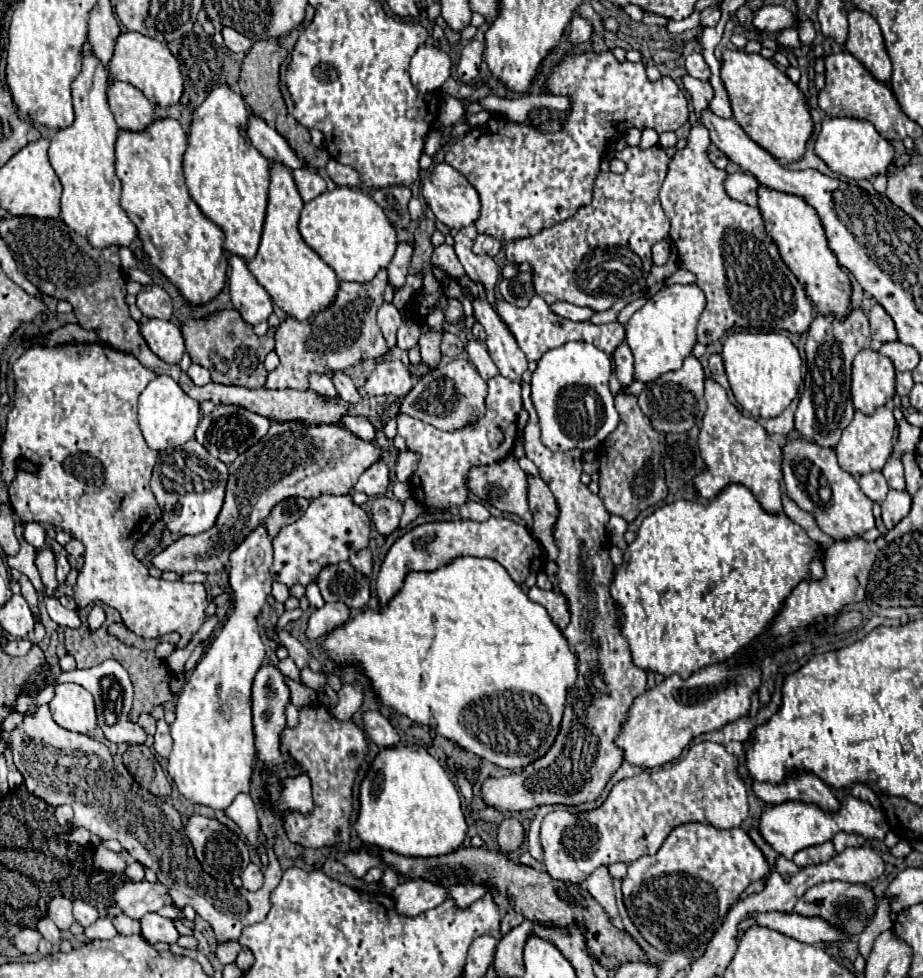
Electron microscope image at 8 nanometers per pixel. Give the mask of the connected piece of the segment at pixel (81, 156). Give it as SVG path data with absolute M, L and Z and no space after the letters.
M86 42L82 46L82 70L72 82L76 120L72 126L56 132L48 150L50 164L64 186L60 218L94 248L130 246L138 234L136 226L120 206L120 180L114 172L114 142L118 136L118 124L108 108L106 88L108 72L94 56L90 42Z

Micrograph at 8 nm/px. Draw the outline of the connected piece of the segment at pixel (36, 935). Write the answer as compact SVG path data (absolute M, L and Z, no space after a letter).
M24 928L20 934L16 934L14 938L14 946L22 952L22 954L36 954L38 942L42 940L42 934L38 930L32 928Z

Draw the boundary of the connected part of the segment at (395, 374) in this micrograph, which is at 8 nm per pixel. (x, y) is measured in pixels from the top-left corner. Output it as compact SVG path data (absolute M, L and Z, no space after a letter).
M382 360L366 378L364 390L366 394L374 396L394 394L396 398L404 398L414 388L414 384L416 378L400 360Z

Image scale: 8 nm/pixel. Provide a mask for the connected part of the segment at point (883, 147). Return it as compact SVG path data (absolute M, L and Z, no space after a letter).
M830 118L824 122L814 150L830 166L830 170L846 176L848 180L864 180L884 174L892 166L894 158L894 146L882 138L868 120L858 118Z

